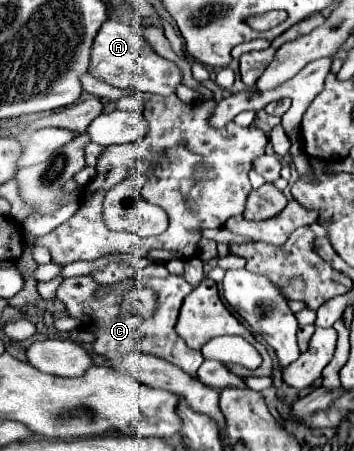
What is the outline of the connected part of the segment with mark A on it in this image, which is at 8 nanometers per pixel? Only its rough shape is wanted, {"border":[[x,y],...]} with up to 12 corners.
{"border":[[106,20],[90,74],[122,90],[172,96],[182,70],[134,26]]}

